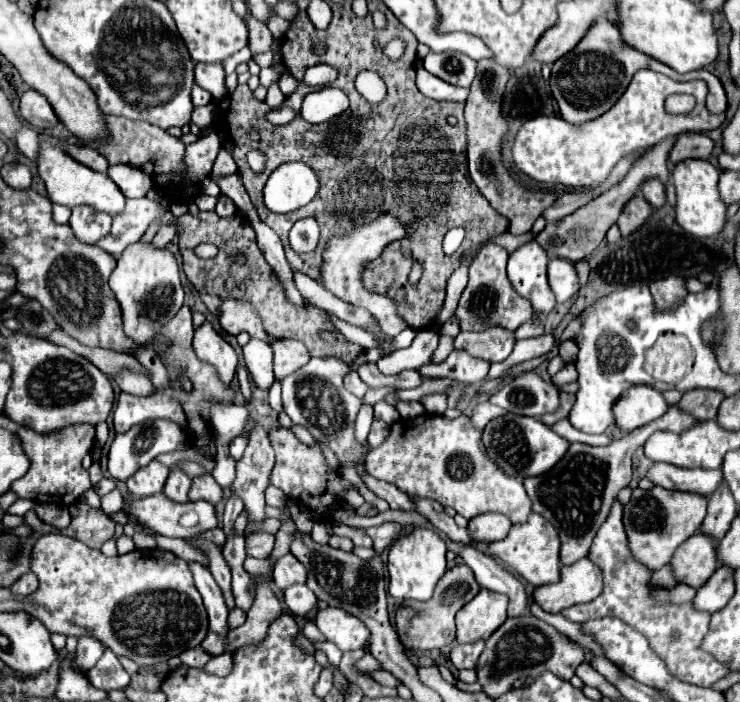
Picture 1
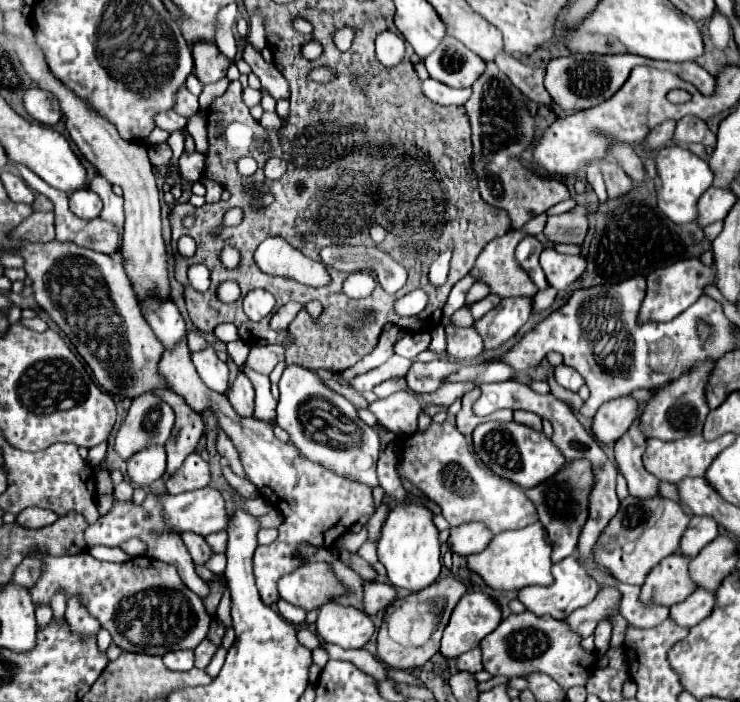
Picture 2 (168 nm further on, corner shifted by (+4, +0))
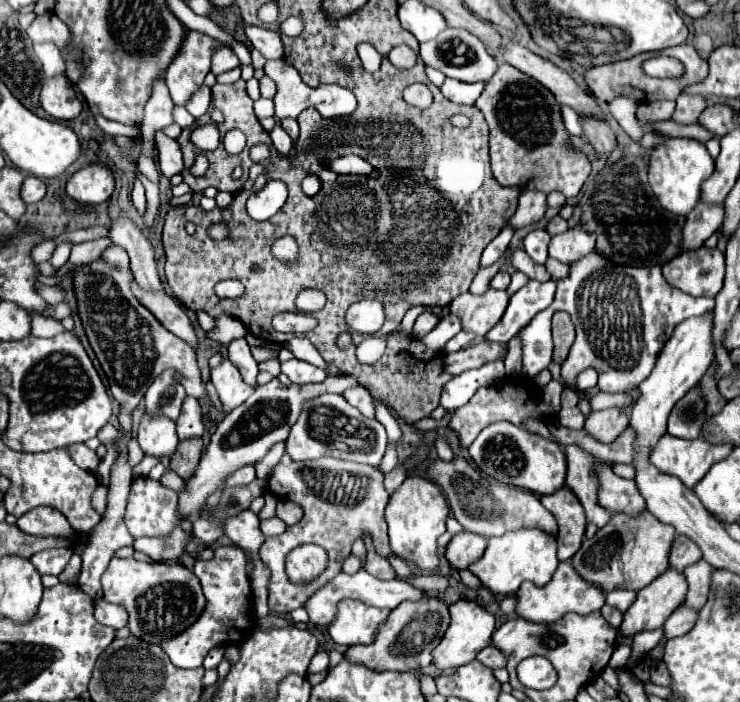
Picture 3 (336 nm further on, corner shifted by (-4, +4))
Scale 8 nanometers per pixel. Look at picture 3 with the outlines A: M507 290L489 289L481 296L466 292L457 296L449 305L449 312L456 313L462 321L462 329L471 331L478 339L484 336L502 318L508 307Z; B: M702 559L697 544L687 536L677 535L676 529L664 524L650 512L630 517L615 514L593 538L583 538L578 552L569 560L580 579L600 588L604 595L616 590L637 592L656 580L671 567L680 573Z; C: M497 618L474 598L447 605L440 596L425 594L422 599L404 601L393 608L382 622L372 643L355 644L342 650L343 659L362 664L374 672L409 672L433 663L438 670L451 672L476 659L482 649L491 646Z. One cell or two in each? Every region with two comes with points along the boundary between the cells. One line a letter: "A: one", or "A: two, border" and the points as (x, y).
A: one
B: two, border (677, 535), (671, 541), (671, 546), (668, 549), (667, 561), (669, 566)
C: two, border (449, 605), (449, 624), (431, 650), (432, 662)

